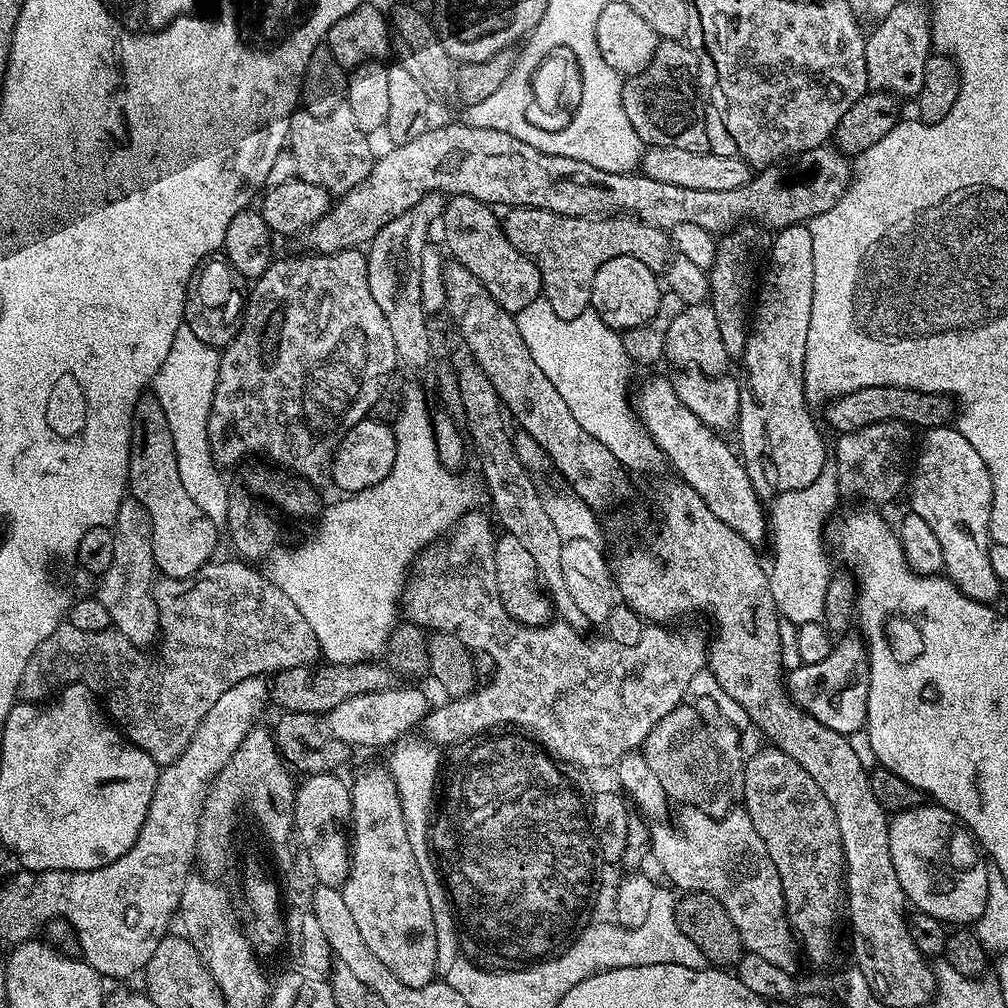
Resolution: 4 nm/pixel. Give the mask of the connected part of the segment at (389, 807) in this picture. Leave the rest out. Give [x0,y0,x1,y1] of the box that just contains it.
[342,767,438,986]

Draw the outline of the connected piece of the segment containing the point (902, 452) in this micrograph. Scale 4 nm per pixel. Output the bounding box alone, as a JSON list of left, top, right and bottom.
[834,420,914,506]

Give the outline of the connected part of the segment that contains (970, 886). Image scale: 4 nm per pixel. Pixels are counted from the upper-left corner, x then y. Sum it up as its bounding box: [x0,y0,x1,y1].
[888,802,988,926]

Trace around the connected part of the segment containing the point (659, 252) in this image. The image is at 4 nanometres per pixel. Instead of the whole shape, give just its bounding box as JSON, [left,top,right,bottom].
[502,208,669,320]

